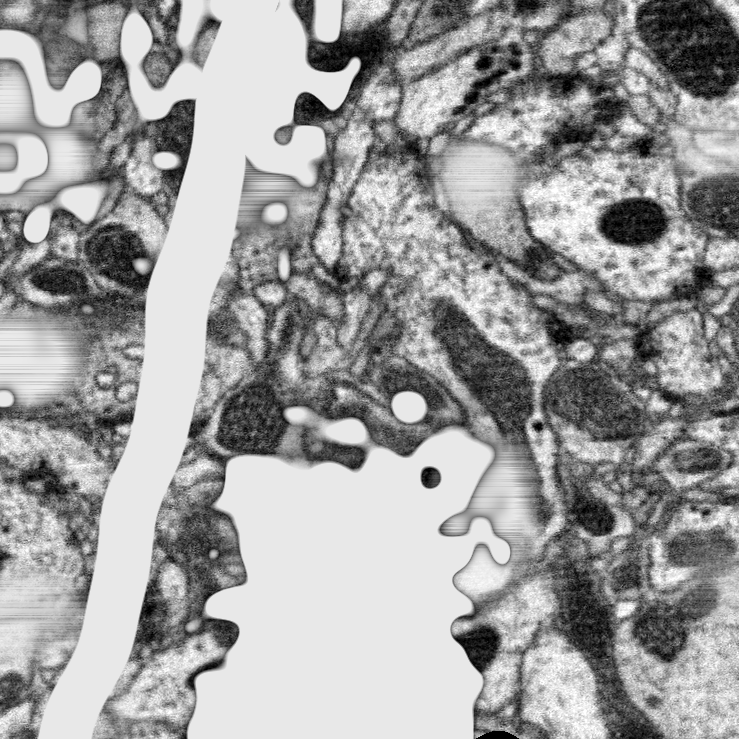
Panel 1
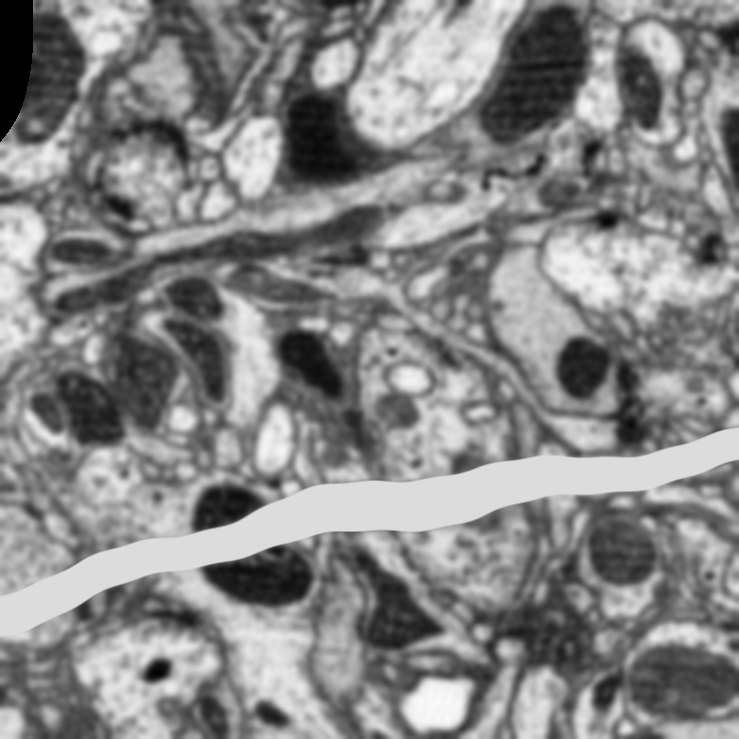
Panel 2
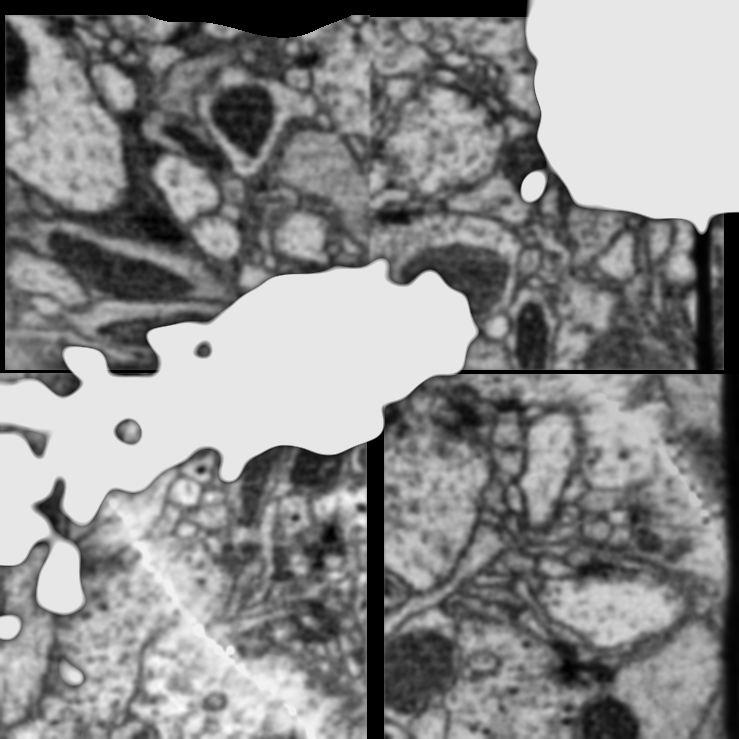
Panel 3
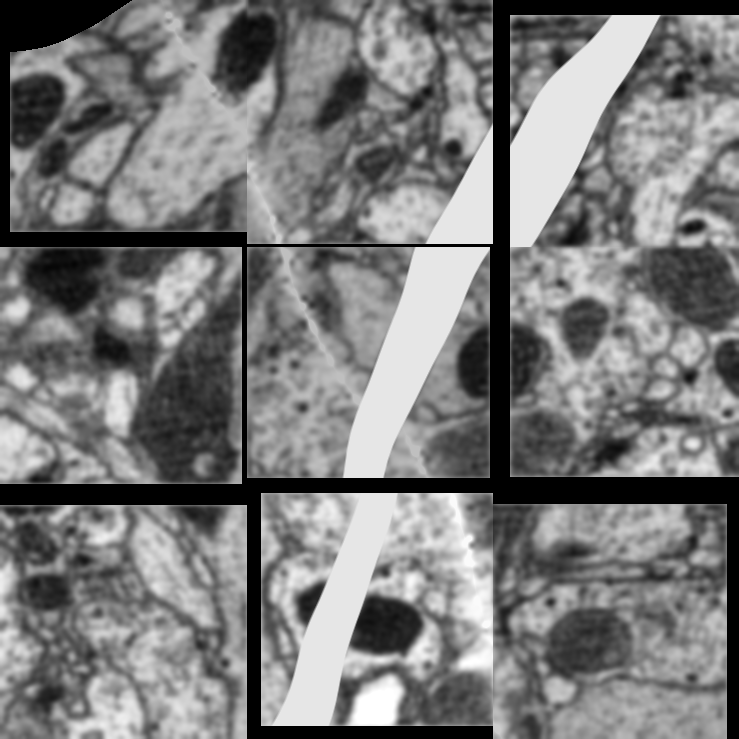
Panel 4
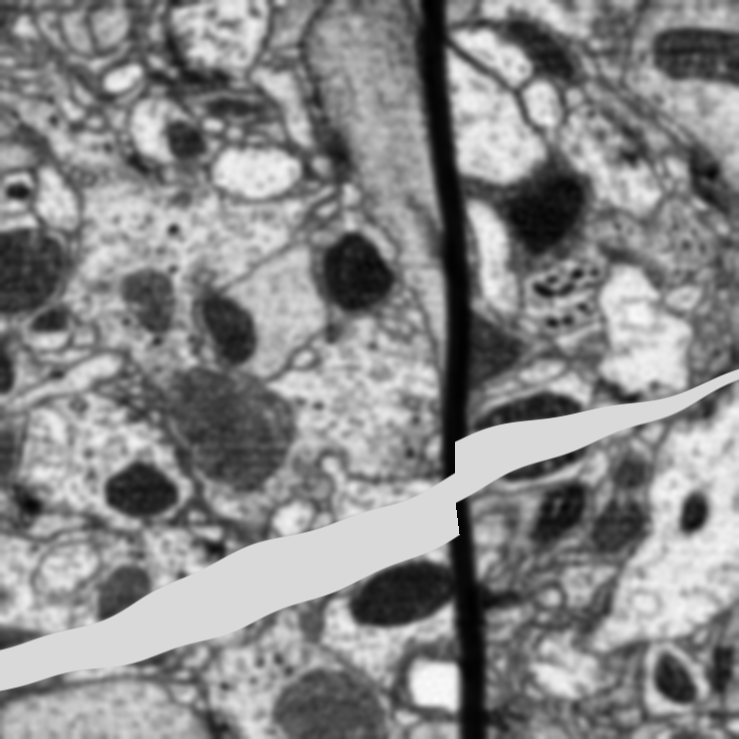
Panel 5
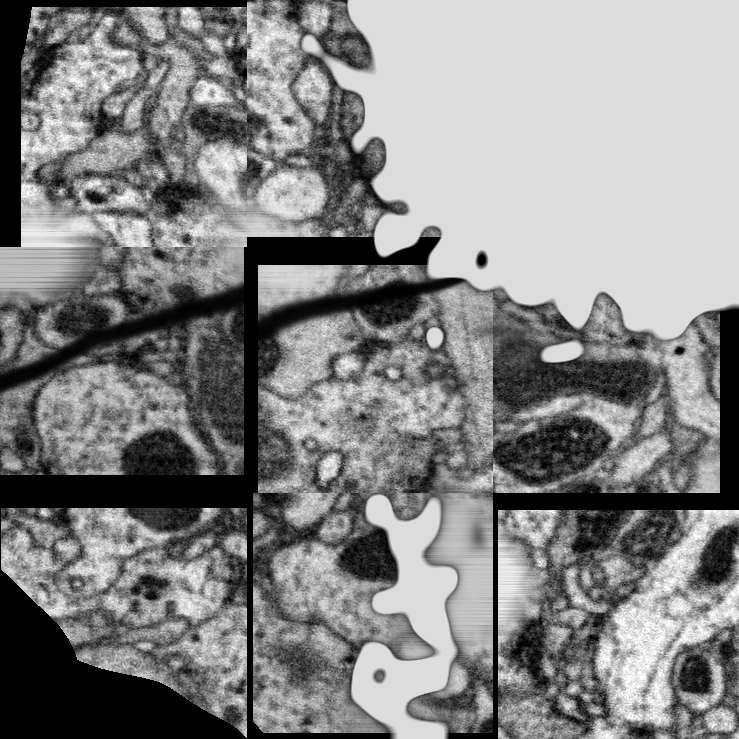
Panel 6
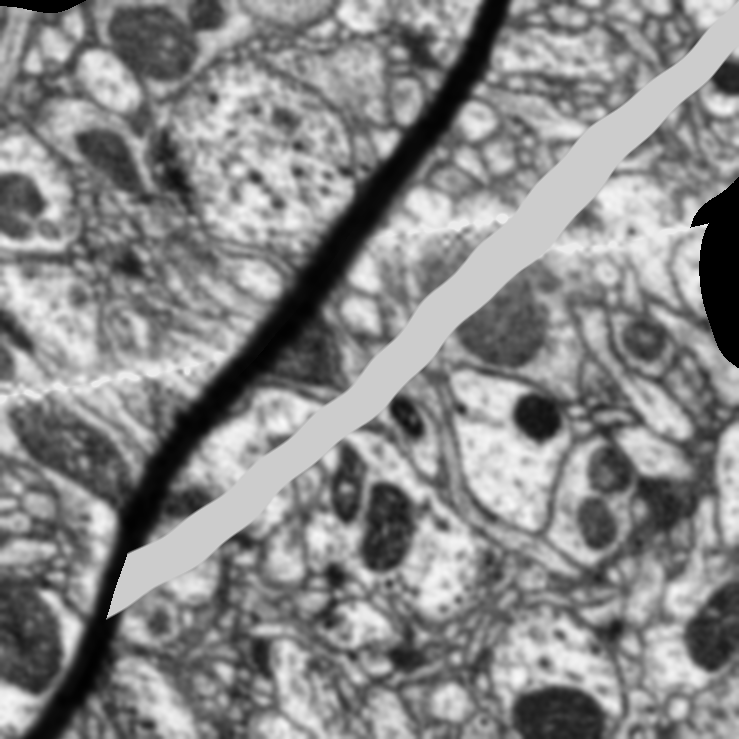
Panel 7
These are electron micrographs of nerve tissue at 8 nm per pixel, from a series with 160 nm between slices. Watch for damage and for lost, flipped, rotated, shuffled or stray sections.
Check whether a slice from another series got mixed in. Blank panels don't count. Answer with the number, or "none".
7

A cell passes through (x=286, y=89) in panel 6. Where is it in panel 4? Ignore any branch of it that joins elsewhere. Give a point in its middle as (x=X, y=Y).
(x=403, y=52)

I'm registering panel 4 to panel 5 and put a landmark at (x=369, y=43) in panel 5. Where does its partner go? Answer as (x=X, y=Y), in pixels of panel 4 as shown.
(x=294, y=107)

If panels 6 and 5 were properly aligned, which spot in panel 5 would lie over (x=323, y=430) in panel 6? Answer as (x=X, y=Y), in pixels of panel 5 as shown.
(x=301, y=415)

